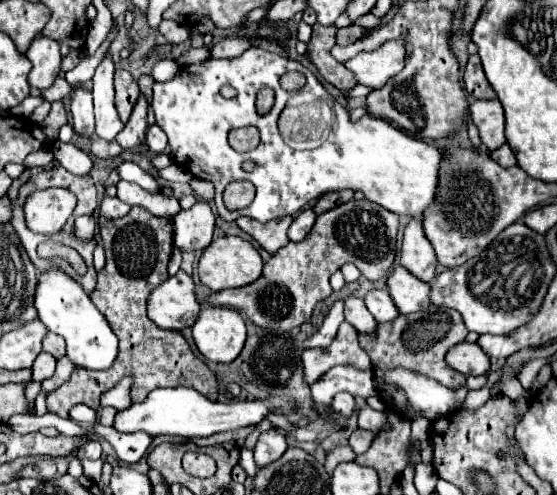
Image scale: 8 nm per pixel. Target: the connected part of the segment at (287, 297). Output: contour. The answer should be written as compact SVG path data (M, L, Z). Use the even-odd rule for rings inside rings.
M349 200L317 216L315 226L301 242L289 242L277 250L263 266L263 274L249 286L223 290L211 296L215 306L231 306L247 314L251 322L263 328L291 330L309 320L317 302L331 294L329 276L343 264L353 262L369 280L385 278L395 260L395 236L399 216L369 200Z

